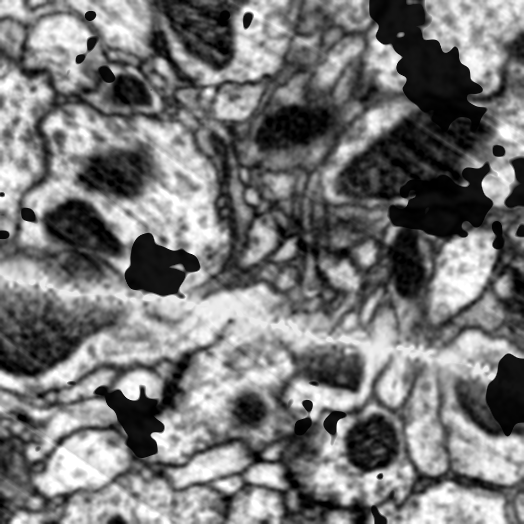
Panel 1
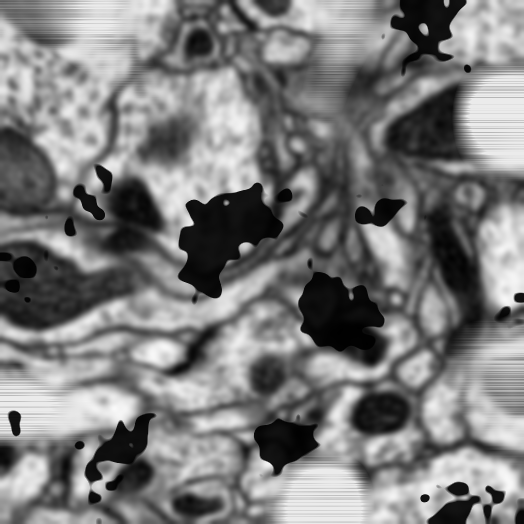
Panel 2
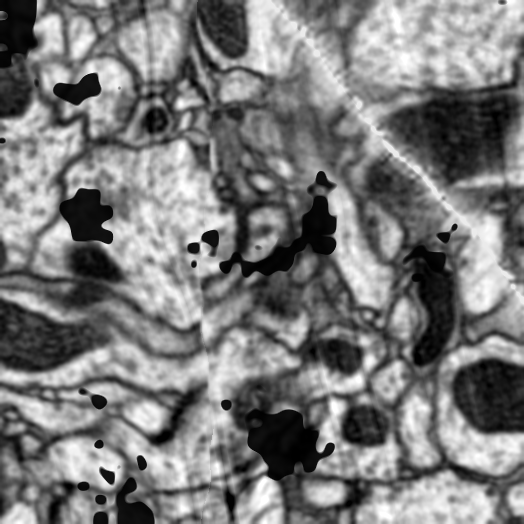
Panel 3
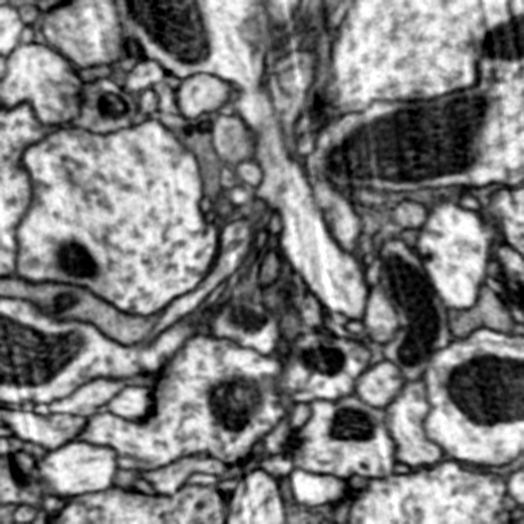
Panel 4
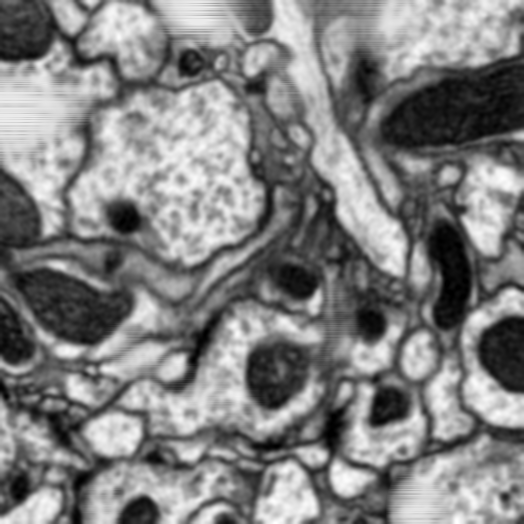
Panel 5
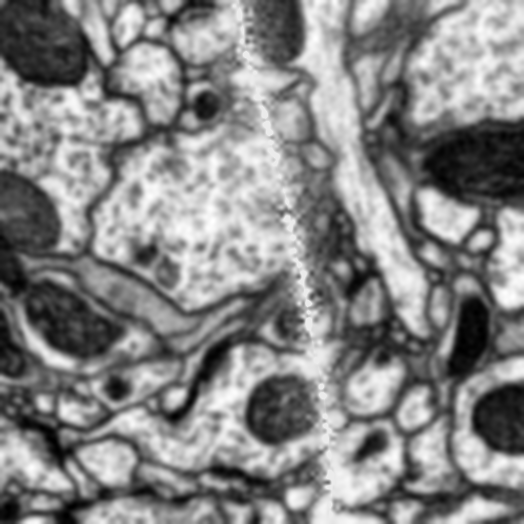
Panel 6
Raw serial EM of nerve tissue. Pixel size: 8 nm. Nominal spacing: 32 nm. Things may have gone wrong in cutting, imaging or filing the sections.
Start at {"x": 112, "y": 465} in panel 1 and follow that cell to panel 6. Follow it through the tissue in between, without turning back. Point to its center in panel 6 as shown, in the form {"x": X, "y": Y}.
{"x": 112, "y": 462}

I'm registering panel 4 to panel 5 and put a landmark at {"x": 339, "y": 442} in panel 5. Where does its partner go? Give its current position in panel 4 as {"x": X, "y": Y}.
{"x": 300, "y": 453}

